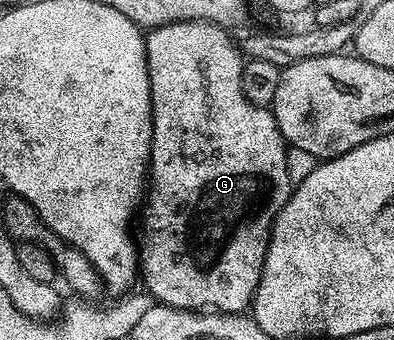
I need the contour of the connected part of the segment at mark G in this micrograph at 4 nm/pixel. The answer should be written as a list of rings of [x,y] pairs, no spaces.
[[[179,20],[176,24],[166,24],[160,28],[150,29],[146,33],[147,41],[147,69],[149,70],[149,86],[151,87],[151,162],[149,165],[149,187],[145,192],[145,207],[141,212],[141,220],[143,216],[143,237],[138,237],[137,251],[139,254],[139,271],[142,287],[145,289],[152,301],[167,304],[171,308],[185,308],[188,312],[198,312],[200,310],[210,310],[213,312],[234,312],[243,314],[250,309],[251,299],[255,296],[257,286],[261,282],[261,274],[263,273],[263,263],[265,262],[265,254],[269,246],[269,238],[271,237],[271,227],[277,218],[277,214],[285,206],[285,202],[289,202],[291,197],[291,189],[293,182],[289,178],[289,166],[287,165],[287,149],[289,147],[286,140],[283,139],[281,130],[275,121],[275,115],[271,112],[270,107],[263,107],[254,104],[253,101],[246,96],[246,91],[243,89],[243,73],[245,65],[245,56],[241,51],[240,45],[231,41],[232,33],[225,28],[218,28],[215,24],[210,24],[204,20]]]

